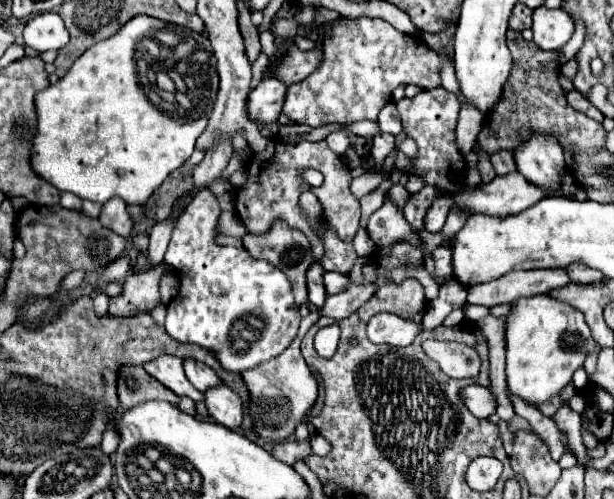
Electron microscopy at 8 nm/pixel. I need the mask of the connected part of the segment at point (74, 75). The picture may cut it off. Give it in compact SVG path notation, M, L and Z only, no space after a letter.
M152 16L130 18L114 36L94 44L94 48L88 48L72 64L64 78L36 94L36 134L30 142L30 166L38 176L42 176L48 184L54 184L60 192L72 192L82 200L92 200L98 204L106 204L114 196L122 198L126 204L146 204L152 192L168 178L168 174L192 156L198 136L206 130L214 96L218 94L218 72L212 60L208 70L210 94L192 98L190 110L184 110L184 122L176 122L170 114L152 106L144 96L142 86L138 84L134 46L158 28L170 28L170 24Z

